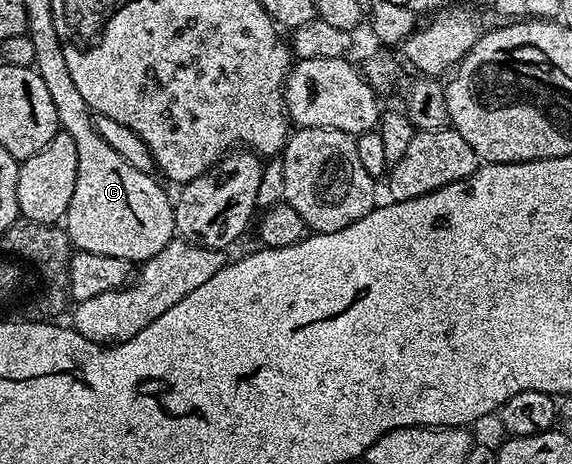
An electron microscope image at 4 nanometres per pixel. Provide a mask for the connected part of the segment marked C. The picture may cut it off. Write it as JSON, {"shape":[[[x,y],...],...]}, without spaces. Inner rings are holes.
{"shape":[[[84,104],[78,106],[62,106],[56,110],[64,110],[64,118],[60,122],[60,130],[72,126],[70,140],[74,140],[74,148],[78,148],[78,180],[74,180],[74,196],[70,200],[70,208],[66,215],[66,229],[69,239],[76,250],[94,252],[102,256],[122,256],[133,264],[143,264],[154,257],[166,244],[173,241],[176,234],[176,212],[173,199],[155,182],[152,174],[135,170],[102,136],[96,131],[93,111]]]}

